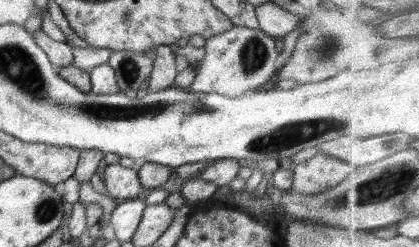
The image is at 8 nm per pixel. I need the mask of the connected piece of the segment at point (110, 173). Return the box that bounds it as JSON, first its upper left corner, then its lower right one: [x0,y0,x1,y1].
[104,163,144,201]

